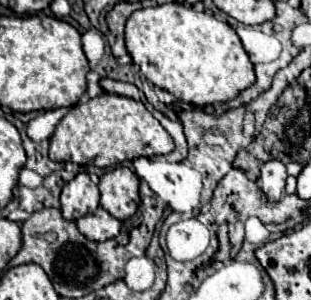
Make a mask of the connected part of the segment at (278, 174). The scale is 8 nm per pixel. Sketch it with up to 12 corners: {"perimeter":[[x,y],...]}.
{"perimeter":[[280,161],[262,165],[258,185],[268,201],[284,197],[286,167]]}

